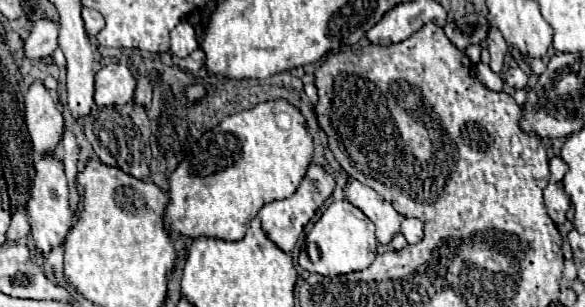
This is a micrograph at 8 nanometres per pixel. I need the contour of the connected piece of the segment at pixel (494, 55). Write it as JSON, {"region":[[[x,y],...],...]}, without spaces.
{"region":[[[491,27],[491,33],[487,37],[487,43],[489,43],[489,53],[491,53],[491,63],[489,67],[493,69],[493,73],[501,73],[503,69],[503,59],[505,59],[505,53],[507,53],[507,43],[503,39],[503,35],[499,33],[499,29]]]}

